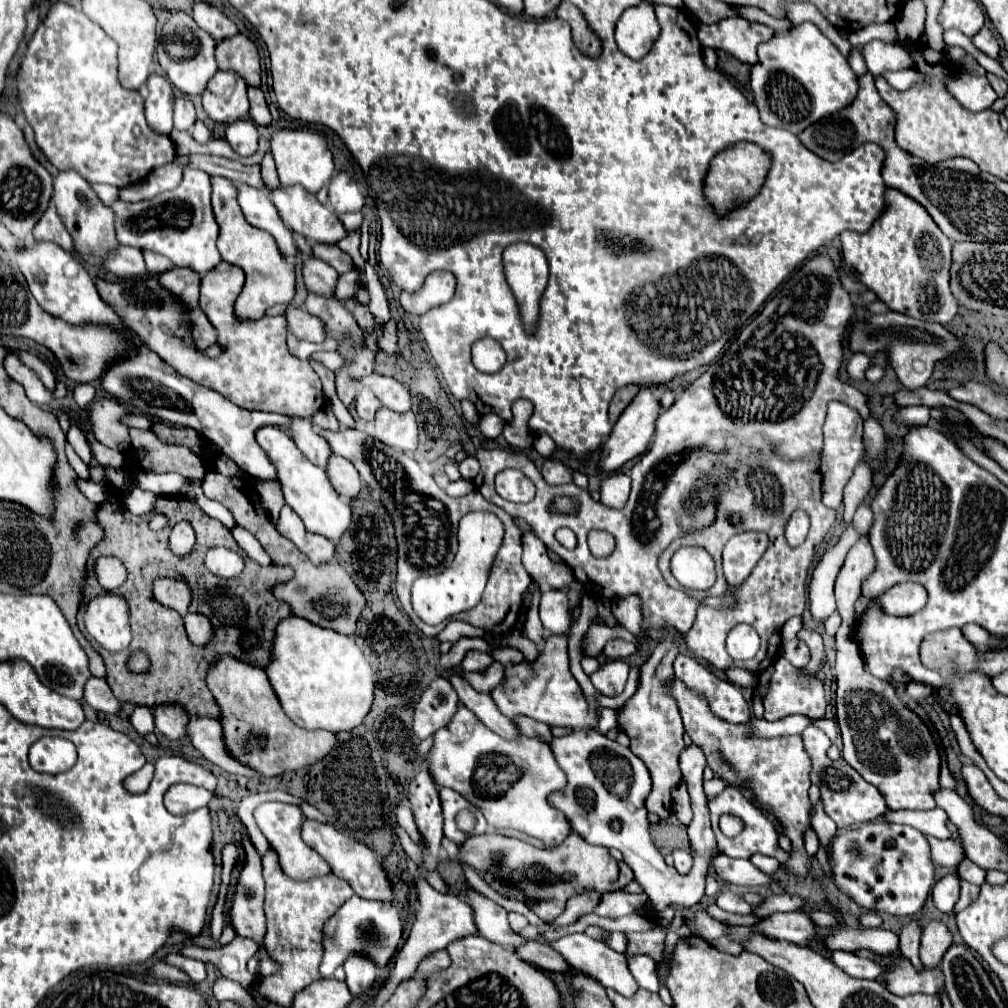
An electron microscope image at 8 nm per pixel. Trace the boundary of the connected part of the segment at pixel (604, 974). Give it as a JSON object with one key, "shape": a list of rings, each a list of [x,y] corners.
{"shape":[[[575,933],[575,935],[569,935],[569,937],[563,937],[559,941],[553,941],[551,947],[555,951],[559,951],[569,965],[573,965],[577,971],[583,971],[587,973],[589,977],[593,977],[595,981],[599,981],[603,987],[607,989],[613,989],[617,993],[621,993],[623,997],[631,997],[635,995],[635,991],[639,989],[637,981],[633,979],[629,967],[627,967],[627,957],[623,953],[617,953],[617,951],[611,951],[605,943],[597,941],[597,939],[591,939],[587,937],[585,933]]]}

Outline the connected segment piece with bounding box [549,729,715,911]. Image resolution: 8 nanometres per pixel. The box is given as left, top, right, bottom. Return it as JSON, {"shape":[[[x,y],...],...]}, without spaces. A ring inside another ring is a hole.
{"shape":[[[581,729],[565,737],[555,737],[551,741],[551,749],[555,751],[559,767],[567,775],[567,787],[563,793],[553,793],[549,801],[565,813],[573,831],[591,845],[619,849],[623,853],[623,861],[633,869],[635,881],[645,887],[645,893],[655,911],[667,909],[669,903],[679,903],[687,907],[697,905],[705,895],[707,867],[715,857],[715,837],[709,825],[707,797],[703,793],[703,769],[707,763],[701,749],[697,745],[691,745],[689,749],[682,751],[679,758],[682,780],[689,787],[693,803],[693,821],[687,827],[694,862],[689,875],[679,875],[673,867],[669,867],[651,841],[645,809],[645,799],[651,791],[651,777],[645,763],[637,759],[637,755],[631,753],[629,747],[619,745],[617,741],[597,733],[595,729]],[[607,765],[613,765],[611,777],[607,775]],[[609,781],[613,783],[613,789],[609,787]]]}

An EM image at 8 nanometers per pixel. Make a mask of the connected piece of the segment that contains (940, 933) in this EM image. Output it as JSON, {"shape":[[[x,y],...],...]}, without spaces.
{"shape":[[[929,921],[921,937],[921,961],[925,963],[925,967],[929,969],[937,967],[951,943],[953,943],[953,937],[949,929],[941,921]]]}

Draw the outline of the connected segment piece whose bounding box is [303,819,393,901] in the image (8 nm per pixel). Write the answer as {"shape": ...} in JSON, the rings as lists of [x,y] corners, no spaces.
{"shape":[[[307,819],[303,825],[303,839],[331,865],[333,873],[341,879],[345,879],[353,891],[363,897],[363,899],[379,899],[379,901],[391,901],[393,899],[393,889],[387,877],[387,869],[383,865],[383,857],[377,855],[371,847],[365,843],[357,843],[353,837],[339,833],[331,825],[317,823],[313,819]]]}

